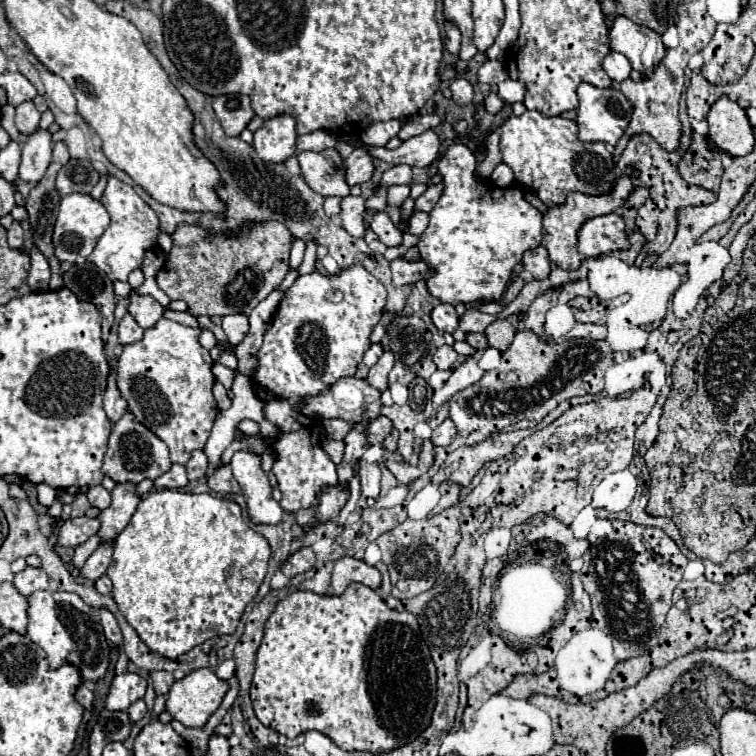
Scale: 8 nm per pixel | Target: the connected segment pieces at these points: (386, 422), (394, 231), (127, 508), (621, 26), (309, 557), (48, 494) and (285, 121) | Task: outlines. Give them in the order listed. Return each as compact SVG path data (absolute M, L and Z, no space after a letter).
M376 417L368 429L366 429L366 435L368 435L368 443L374 445L374 443L382 443L392 431L392 421L388 417Z
M378 211L370 223L372 231L378 235L378 239L386 245L398 245L402 243L402 233L398 231L398 227L394 227L394 223L390 221L390 217L384 211Z
M122 483L122 485L116 485L116 489L112 491L112 505L98 515L98 521L100 521L98 537L102 543L114 541L130 523L130 517L134 515L136 505L140 501L134 489L136 485Z
M618 15L610 29L610 49L624 53L642 75L650 73L666 55L666 47L658 33L636 25L624 15Z
M302 547L302 549L296 549L280 567L280 571L286 575L286 577L294 577L298 573L306 573L308 569L312 569L314 565L314 551L310 547Z
M38 483L38 501L42 503L42 505L46 505L46 507L50 507L52 503L54 503L54 497L56 497L56 489L54 487L50 487L50 485L46 485L46 483Z
M278 115L254 133L254 151L266 163L284 163L296 153L296 121L290 115Z

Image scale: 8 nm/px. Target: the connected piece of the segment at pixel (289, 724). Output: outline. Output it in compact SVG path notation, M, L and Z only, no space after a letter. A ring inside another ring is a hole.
M352 583L346 589L346 593L342 593L340 597L316 595L312 591L294 591L276 605L274 613L268 617L268 621L264 625L264 637L262 637L262 643L256 653L256 673L254 673L254 681L250 687L250 697L252 697L254 713L260 719L260 723L278 731L280 735L286 735L288 739L294 739L306 731L320 731L320 733L328 735L344 751L368 751L368 753L378 755L378 753L390 753L392 749L412 743L430 725L432 711L436 705L436 667L430 659L428 647L418 637L416 617L408 611L398 613L394 609L388 609L388 605L382 601L382 597L374 589L370 589L366 585Z

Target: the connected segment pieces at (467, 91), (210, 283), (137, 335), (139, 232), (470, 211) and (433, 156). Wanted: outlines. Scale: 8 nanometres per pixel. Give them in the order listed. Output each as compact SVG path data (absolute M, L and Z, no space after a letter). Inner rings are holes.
M456 77L456 79L450 83L450 91L452 91L452 99L454 99L458 105L466 105L466 103L470 103L472 97L474 97L474 91L472 91L470 81L466 81L464 77Z
M278 221L250 225L248 231L232 239L226 235L210 237L200 227L180 225L172 235L172 241L172 251L156 279L158 287L170 299L182 299L188 303L190 315L250 315L250 311L266 299L288 273L292 235L286 225Z
M128 313L122 317L120 327L118 327L118 343L128 345L128 343L136 343L142 339L144 329L134 321L134 317Z
M106 175L108 185L100 199L104 209L110 213L110 227L100 237L98 245L90 253L88 261L98 265L112 281L128 281L128 273L142 267L146 251L158 251L158 233L160 233L160 221L158 215L144 203L138 193L132 189L132 185L126 185L124 181L118 181L114 175Z
M458 143L448 147L448 151L438 161L438 175L444 183L442 197L428 213L430 223L418 241L420 257L432 267L432 275L426 279L428 293L450 305L500 301L498 297L504 295L512 277L512 269L522 261L522 253L526 249L538 247L542 241L542 213L524 199L524 191L520 187L512 185L500 189L488 179L484 183L478 181L476 159L466 145Z
M428 129L426 133L404 141L394 151L388 151L386 147L370 147L370 153L372 157L382 159L390 165L406 163L410 167L428 167L432 161L438 159L438 147L440 147L438 135L432 129Z

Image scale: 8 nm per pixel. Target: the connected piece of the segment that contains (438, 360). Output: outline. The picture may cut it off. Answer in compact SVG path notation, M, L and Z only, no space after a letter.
M442 345L434 353L434 363L438 369L452 369L458 363L458 359L460 359L458 353L450 345Z

